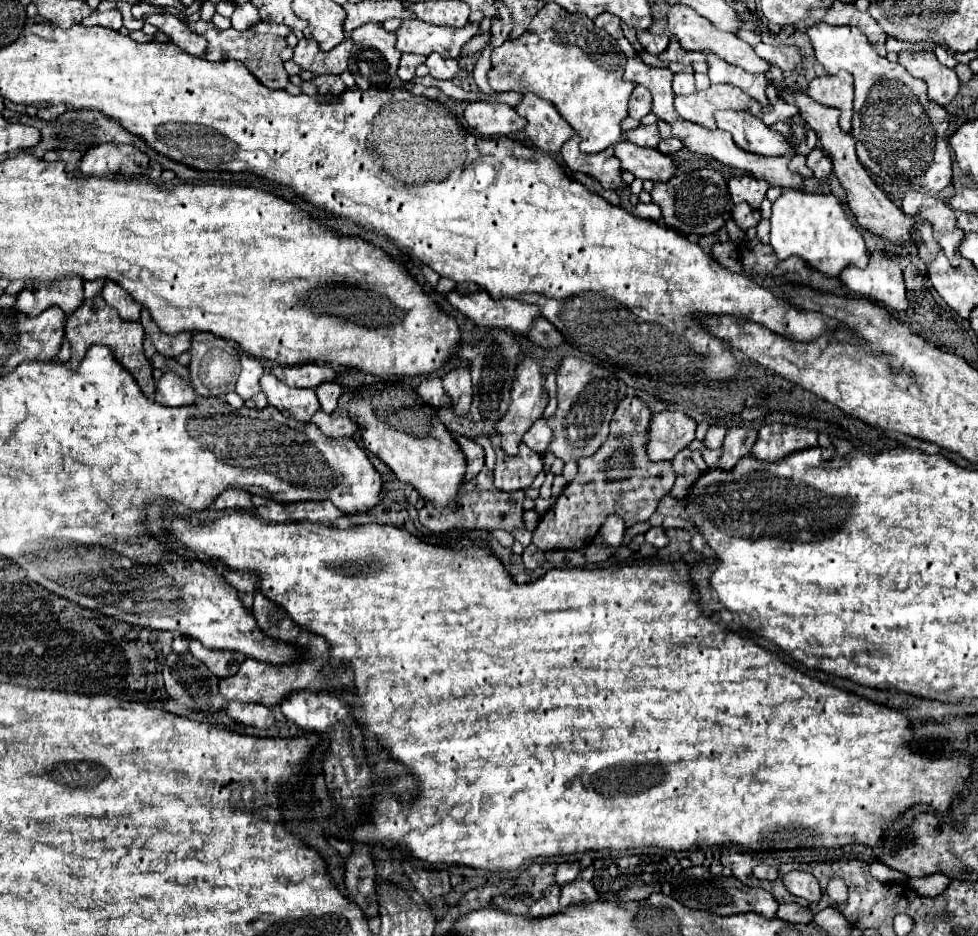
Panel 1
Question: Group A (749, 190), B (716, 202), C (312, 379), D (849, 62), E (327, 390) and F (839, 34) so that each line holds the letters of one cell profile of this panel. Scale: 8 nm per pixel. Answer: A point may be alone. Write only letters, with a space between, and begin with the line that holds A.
A
B
C
D F
E

